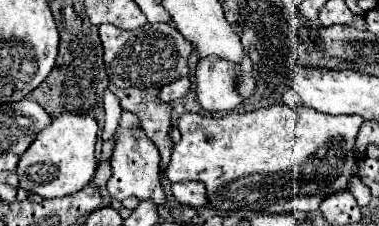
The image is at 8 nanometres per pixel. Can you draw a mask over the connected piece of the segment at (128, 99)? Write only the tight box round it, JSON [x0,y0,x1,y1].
[109,84,173,170]

